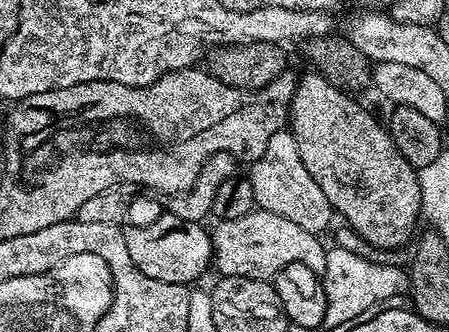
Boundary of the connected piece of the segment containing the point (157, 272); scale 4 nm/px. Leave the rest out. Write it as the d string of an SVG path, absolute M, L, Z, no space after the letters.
M162 213L158 219L142 227L124 228L127 250L139 270L158 281L193 285L197 278L213 263L213 236L195 221L183 221L183 217Z

